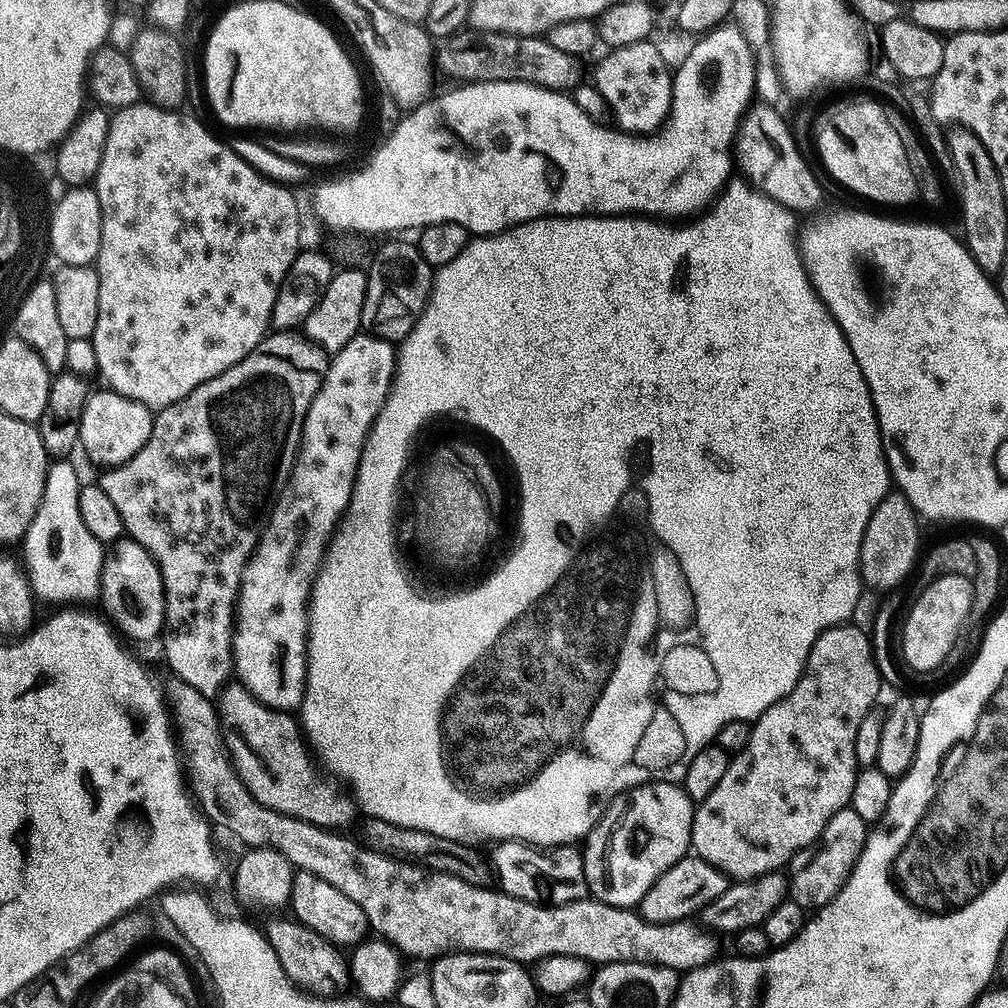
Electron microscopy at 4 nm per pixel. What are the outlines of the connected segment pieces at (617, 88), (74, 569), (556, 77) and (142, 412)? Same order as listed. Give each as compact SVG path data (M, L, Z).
M648 40L613 48L596 64L594 83L606 102L615 127L625 134L656 134L672 111L673 69Z
M60 458L49 463L40 505L22 537L23 563L33 593L39 599L41 596L44 600L54 600L58 606L84 602L80 600L95 601L99 597L100 575L106 555L105 545L94 538L94 534L86 530L86 522L82 522L78 506L82 479L70 461Z
M488 34L477 44L465 48L444 48L435 53L435 67L460 84L481 84L482 82L526 82L539 88L572 90L581 83L581 61L575 56L558 50L551 39L544 36L506 36Z
M111 390L103 391L93 391L82 410L79 447L84 448L85 454L94 463L104 464L100 466L125 464L134 458L134 454L138 454L138 450L142 450L142 446L146 446L154 416L145 404L134 402Z

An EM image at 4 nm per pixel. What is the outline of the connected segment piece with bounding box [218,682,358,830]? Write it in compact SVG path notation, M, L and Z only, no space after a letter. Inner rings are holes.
M239 682L229 683L220 694L218 715L220 731L224 734L224 744L228 747L228 755L231 756L232 763L236 765L236 771L239 772L242 782L250 790L250 794L254 794L254 798L262 802L262 806L270 806L282 814L329 830L344 830L344 827L358 816L358 805L342 787L341 781L325 774L318 767L295 715L278 712L275 708L267 708L262 702L255 700Z

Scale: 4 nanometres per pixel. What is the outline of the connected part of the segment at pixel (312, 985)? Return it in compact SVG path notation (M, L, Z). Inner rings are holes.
M295 918L288 920L272 920L263 925L262 931L267 937L268 945L274 950L282 970L297 988L313 995L330 997L350 984L349 965L345 957L340 957L335 947L323 940L317 932L312 932L305 924Z

